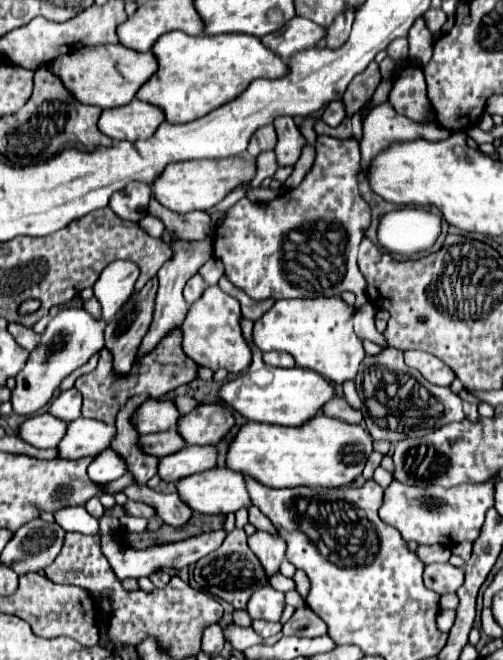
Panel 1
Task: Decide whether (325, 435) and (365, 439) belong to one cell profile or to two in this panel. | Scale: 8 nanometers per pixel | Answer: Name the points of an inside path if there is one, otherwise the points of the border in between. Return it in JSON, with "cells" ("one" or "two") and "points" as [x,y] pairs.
{"cells":"one","points":[[345,437]]}

